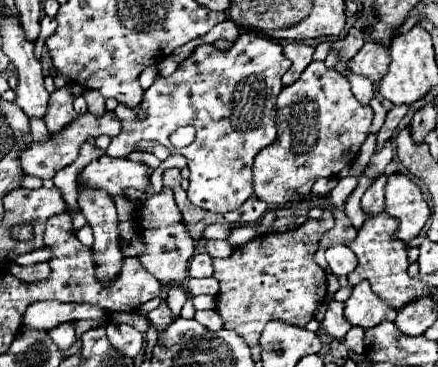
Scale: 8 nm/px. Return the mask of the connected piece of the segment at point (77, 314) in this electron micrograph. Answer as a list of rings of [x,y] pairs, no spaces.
[[[34,302],[26,308],[24,314],[24,326],[34,330],[50,330],[62,322],[70,320],[102,320],[106,312],[98,306],[86,306],[86,304],[64,304],[64,302]]]

